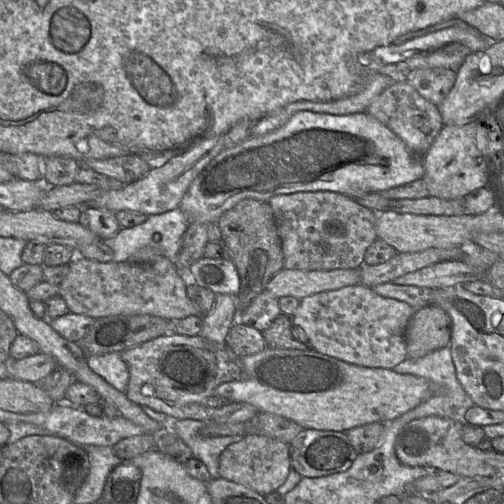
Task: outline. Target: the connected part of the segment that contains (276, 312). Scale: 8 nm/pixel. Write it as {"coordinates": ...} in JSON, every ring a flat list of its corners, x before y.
{"coordinates":[[265,290,260,295,257,295,244,309,241,316,241,323,262,332,266,330,280,314,279,298]]}

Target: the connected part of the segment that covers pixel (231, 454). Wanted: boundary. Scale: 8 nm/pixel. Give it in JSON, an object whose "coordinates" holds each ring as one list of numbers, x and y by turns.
{"coordinates":[[247,434,229,445,219,458,219,475,264,496,275,492,286,481,291,467,289,445,257,434]]}

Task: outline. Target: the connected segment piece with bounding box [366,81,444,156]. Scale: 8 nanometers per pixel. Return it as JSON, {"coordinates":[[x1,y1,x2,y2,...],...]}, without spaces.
{"coordinates":[[406,81,386,88,369,104,366,113,386,125,418,156,424,156,444,126,440,107,422,97]]}

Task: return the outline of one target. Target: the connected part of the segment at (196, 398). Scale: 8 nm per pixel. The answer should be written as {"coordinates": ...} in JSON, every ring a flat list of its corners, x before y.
{"coordinates":[[174,332,128,348,121,355,130,373,125,391,129,400,177,419,213,420,214,413,225,403,214,396,215,389,244,377,240,358,227,344,215,344,201,335]]}

